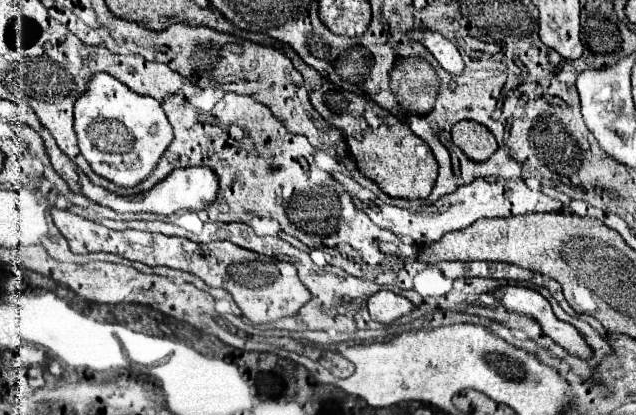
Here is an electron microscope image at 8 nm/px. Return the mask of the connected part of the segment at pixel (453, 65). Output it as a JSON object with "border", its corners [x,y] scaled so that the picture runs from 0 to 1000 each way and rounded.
{"border":[[[646,75],[646,94],[662,99],[675,128],[690,147],[690,157],[706,171],[709,181],[725,181],[731,171],[731,152],[722,133],[722,118],[715,113],[715,104],[703,99],[697,84],[690,80],[675,80],[675,75]]]}

